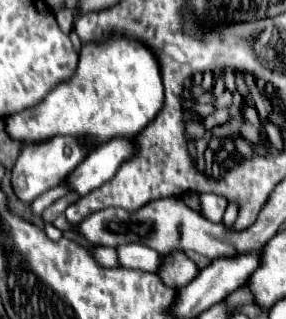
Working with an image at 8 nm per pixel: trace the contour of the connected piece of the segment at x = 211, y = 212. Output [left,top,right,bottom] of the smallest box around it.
[201,193,227,223]

